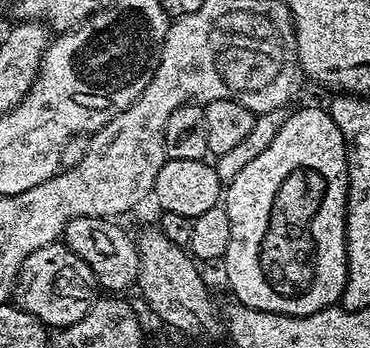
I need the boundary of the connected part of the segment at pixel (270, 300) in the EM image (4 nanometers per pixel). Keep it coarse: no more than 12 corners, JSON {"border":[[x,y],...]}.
{"border":[[327,109],[285,117],[227,183],[235,301],[343,299],[348,150]]}

